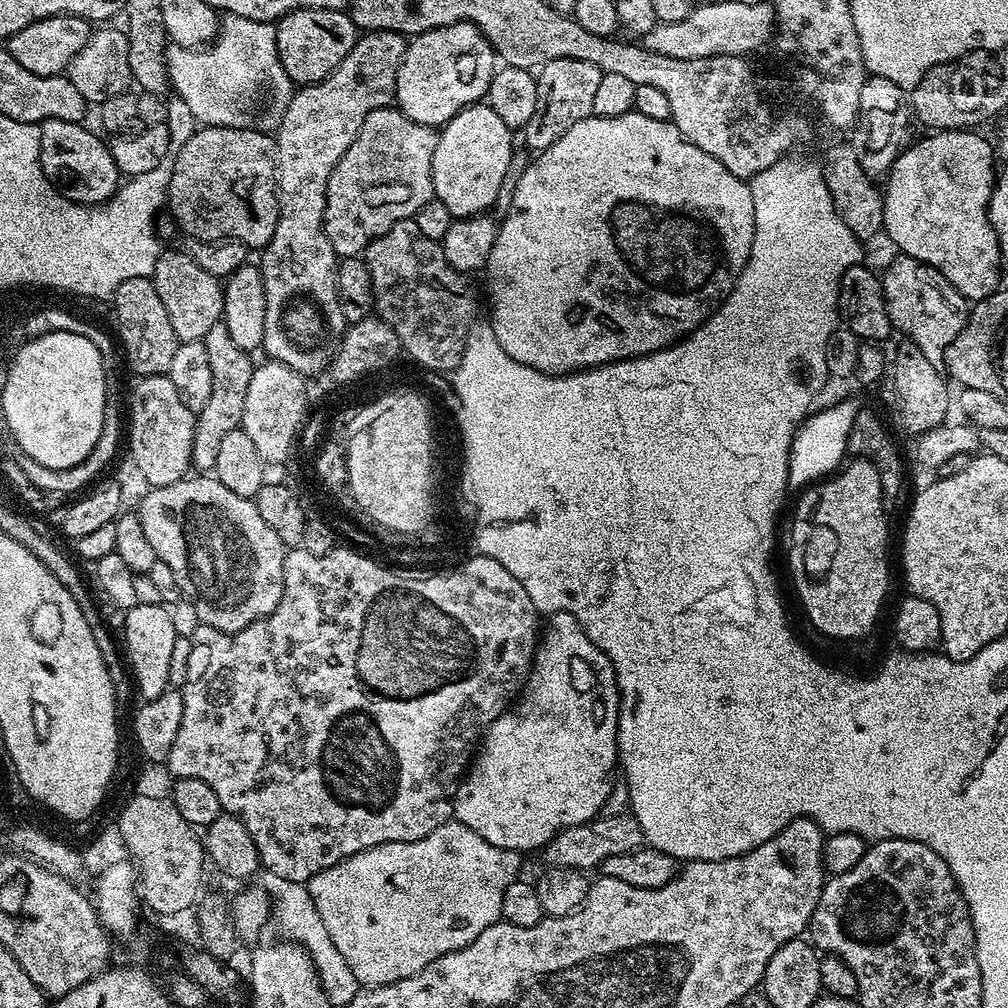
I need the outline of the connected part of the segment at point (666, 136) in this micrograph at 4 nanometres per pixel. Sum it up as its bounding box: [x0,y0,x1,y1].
[486,110,754,374]

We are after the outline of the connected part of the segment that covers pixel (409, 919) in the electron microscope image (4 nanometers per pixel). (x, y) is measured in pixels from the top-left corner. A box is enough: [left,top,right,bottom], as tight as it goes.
[306,818,521,986]

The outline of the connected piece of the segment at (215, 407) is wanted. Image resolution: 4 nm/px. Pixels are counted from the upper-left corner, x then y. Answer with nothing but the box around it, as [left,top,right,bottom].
[192,322,254,474]

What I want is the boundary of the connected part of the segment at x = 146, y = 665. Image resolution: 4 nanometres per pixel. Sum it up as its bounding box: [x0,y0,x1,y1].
[122,604,176,700]

